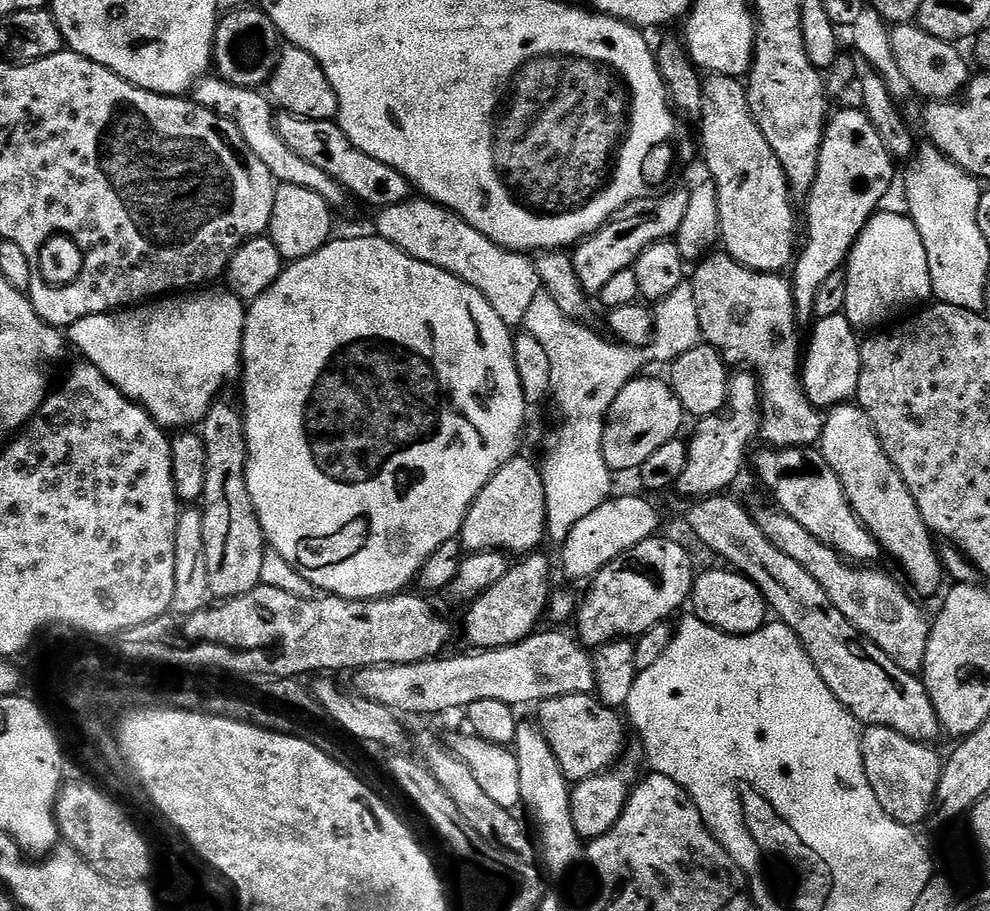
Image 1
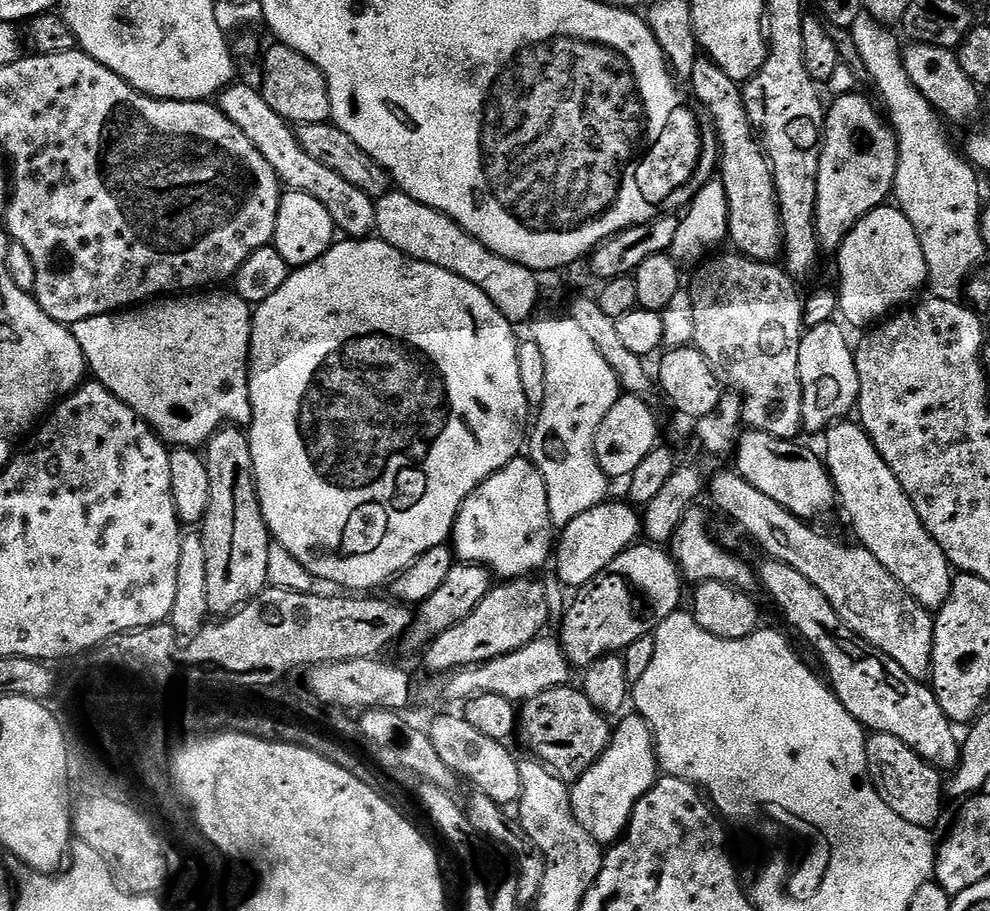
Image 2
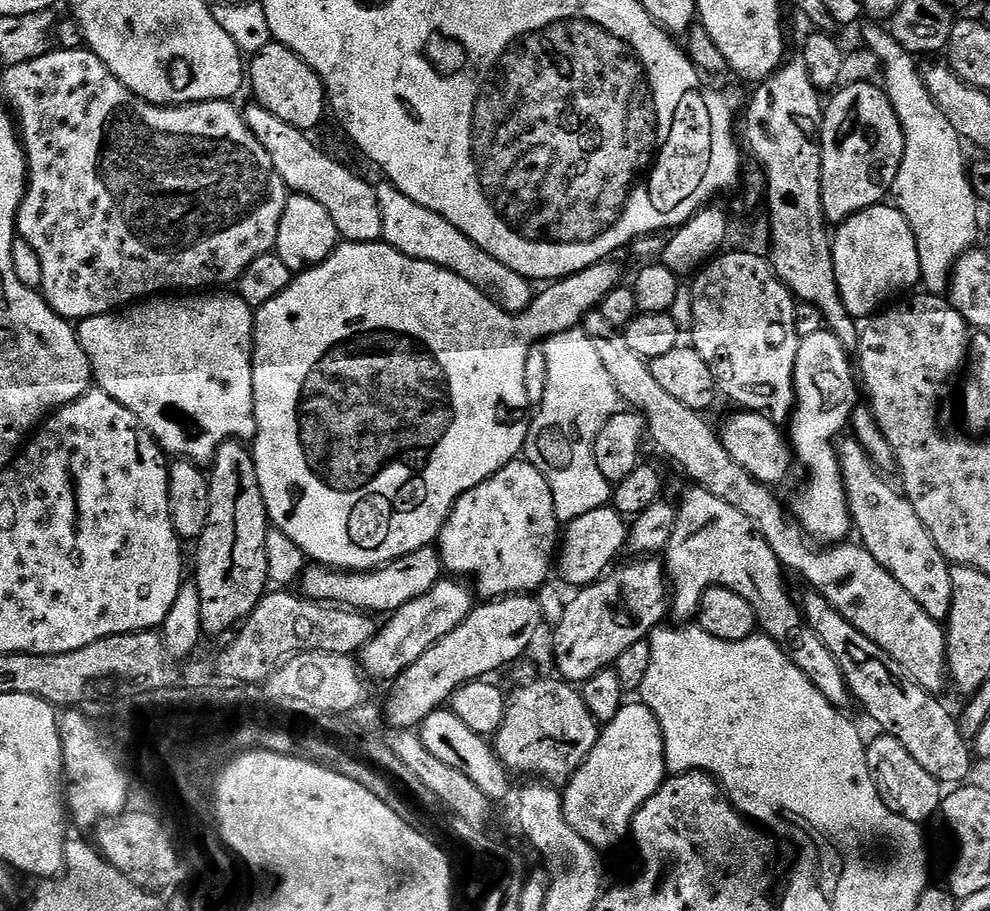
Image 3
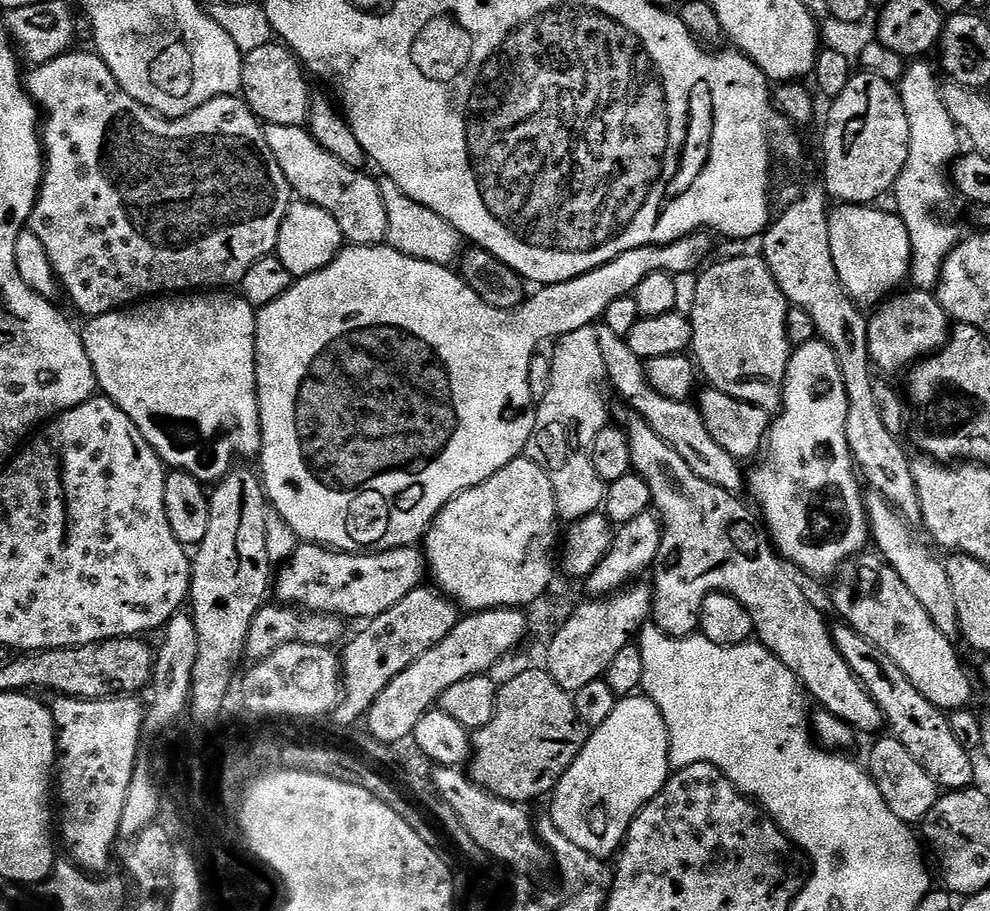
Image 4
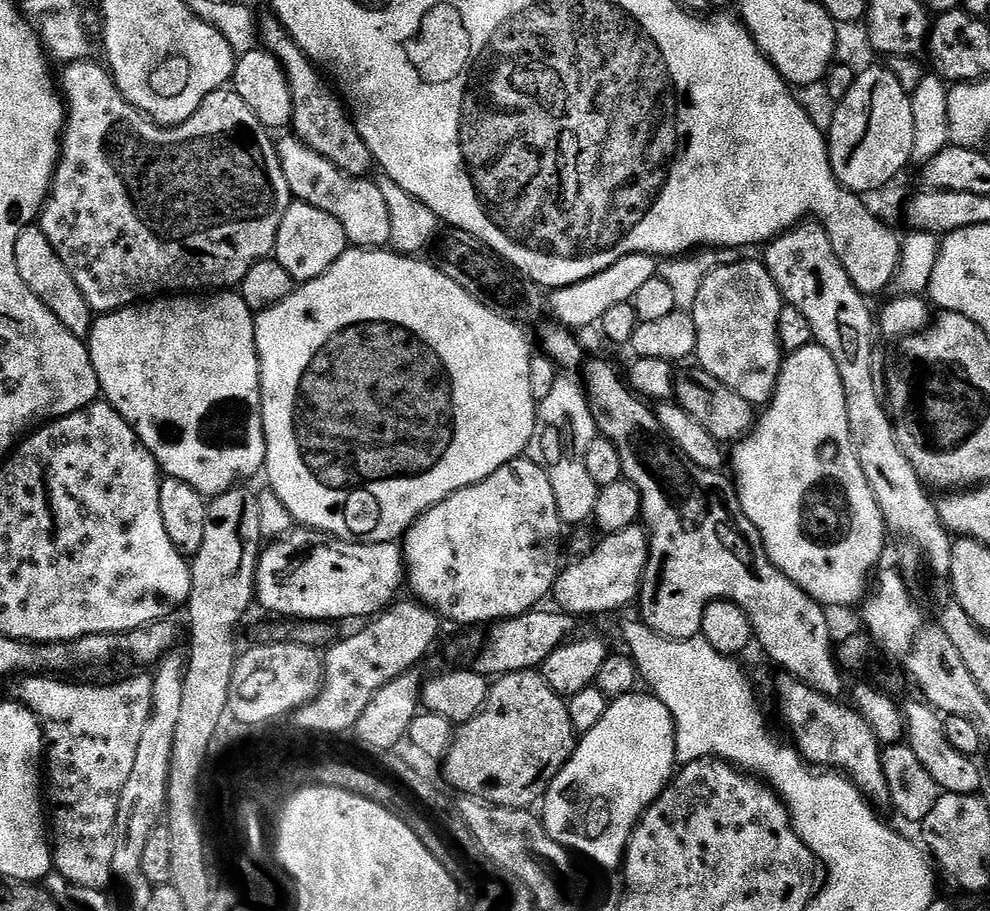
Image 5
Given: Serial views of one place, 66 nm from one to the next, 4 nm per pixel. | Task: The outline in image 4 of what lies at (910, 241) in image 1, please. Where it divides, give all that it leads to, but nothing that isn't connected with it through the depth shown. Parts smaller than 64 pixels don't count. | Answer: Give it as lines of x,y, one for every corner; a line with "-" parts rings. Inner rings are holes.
840,204
828,214
830,254
834,254
834,266
841,278
848,278
844,280
848,297
861,306
876,306
889,299
901,287
899,284
909,279
912,270
912,243
904,219
895,211
875,212
874,209
862,204

